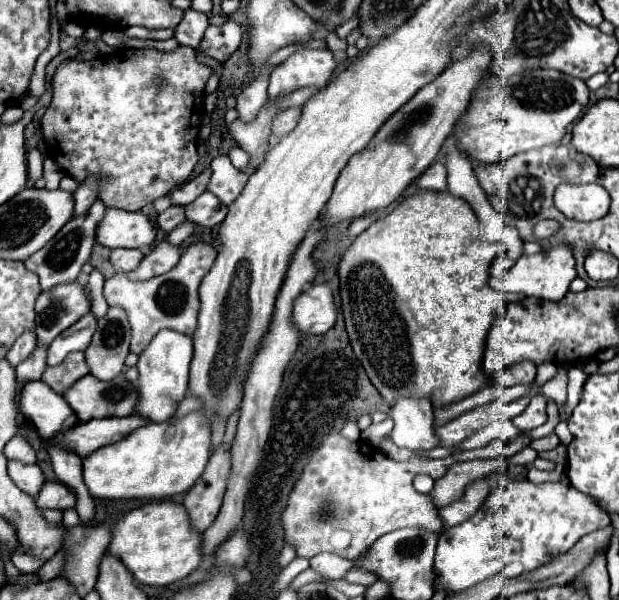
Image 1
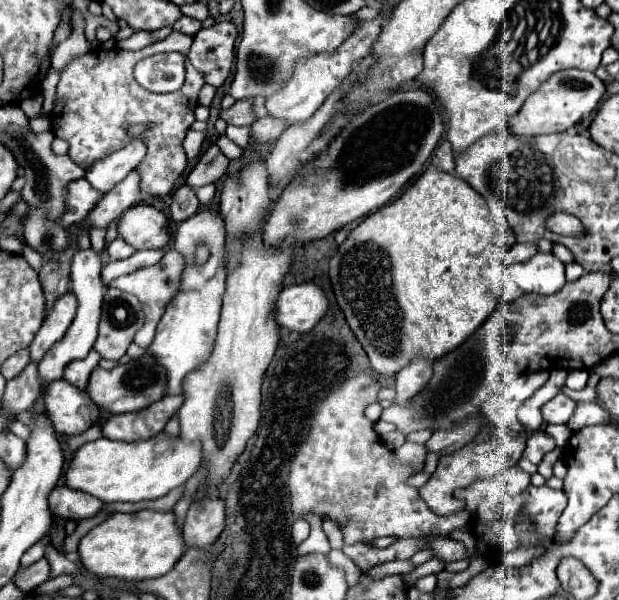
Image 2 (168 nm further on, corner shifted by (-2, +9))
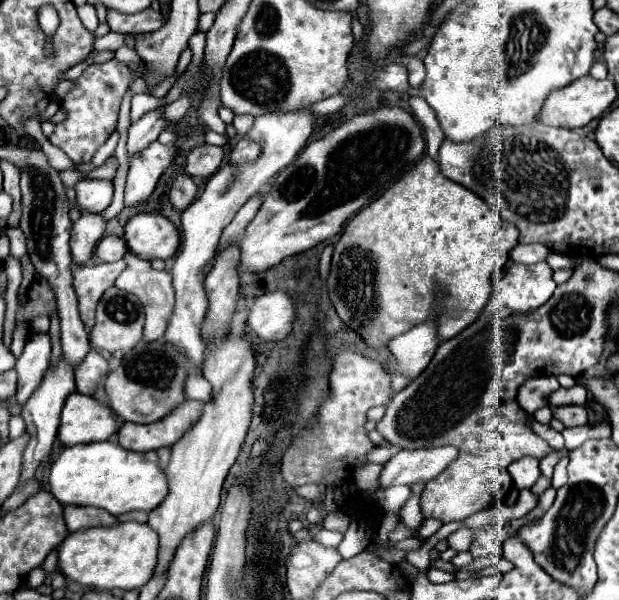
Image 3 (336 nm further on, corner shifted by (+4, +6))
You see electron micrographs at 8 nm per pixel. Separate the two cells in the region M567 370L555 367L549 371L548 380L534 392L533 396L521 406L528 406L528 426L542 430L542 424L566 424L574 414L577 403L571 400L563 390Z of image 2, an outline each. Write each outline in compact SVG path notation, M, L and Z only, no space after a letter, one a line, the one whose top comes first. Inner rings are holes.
M559 367L551 368L549 378L544 385L538 388L532 397L520 404L521 406L528 406L528 426L530 428L542 430L544 422L541 412L542 406L551 398L563 393L566 378L567 370L562 370Z
M565 393L558 394L542 406L541 412L544 423L566 424L576 411L576 408L577 403L574 400L571 400Z

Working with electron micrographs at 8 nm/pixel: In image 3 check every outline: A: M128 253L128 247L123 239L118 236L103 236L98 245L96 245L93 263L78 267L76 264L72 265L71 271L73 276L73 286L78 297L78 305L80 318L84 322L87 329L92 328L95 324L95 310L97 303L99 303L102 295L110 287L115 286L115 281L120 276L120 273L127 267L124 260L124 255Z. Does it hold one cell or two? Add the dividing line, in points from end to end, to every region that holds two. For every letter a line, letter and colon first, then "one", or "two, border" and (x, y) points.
A: two, border (123, 258), (111, 262), (95, 260)

